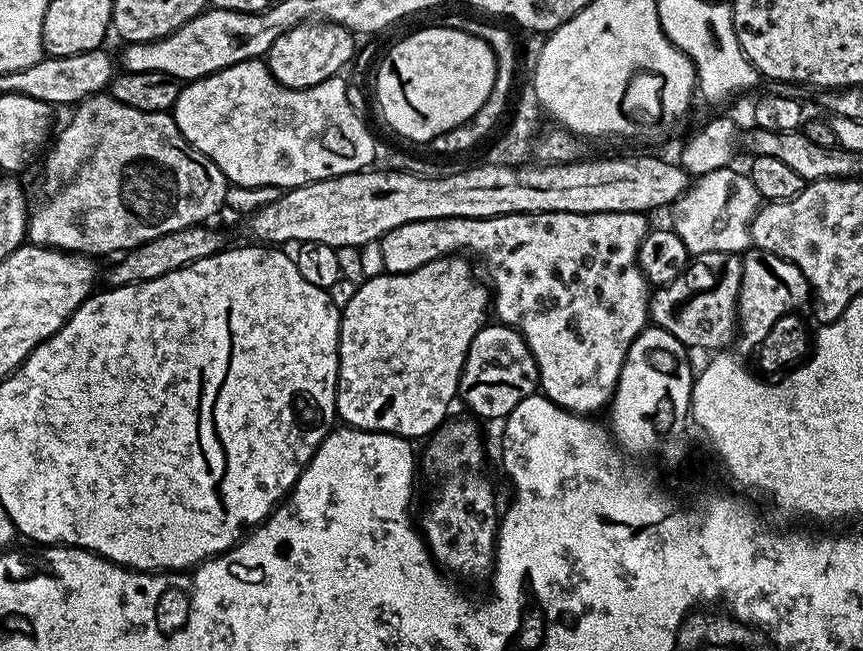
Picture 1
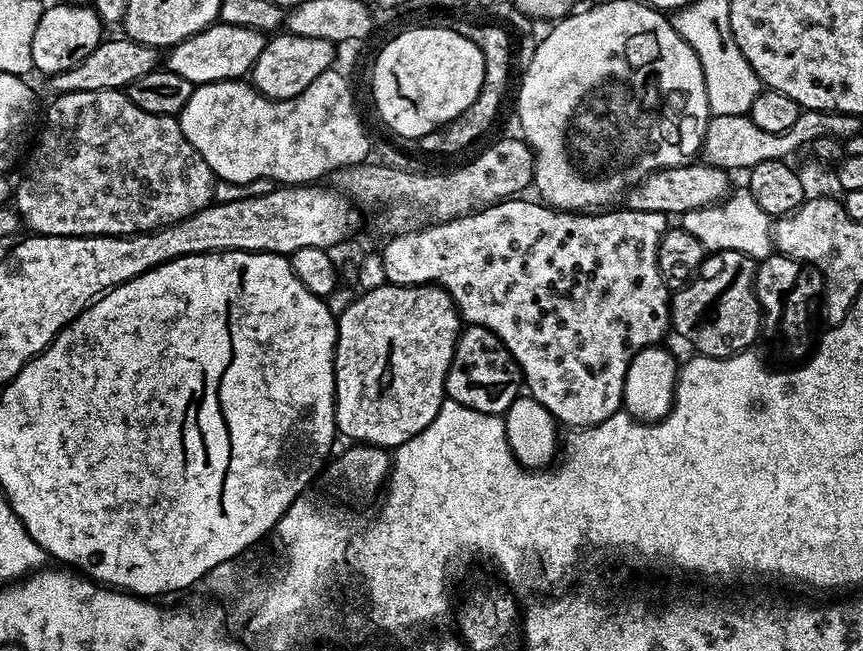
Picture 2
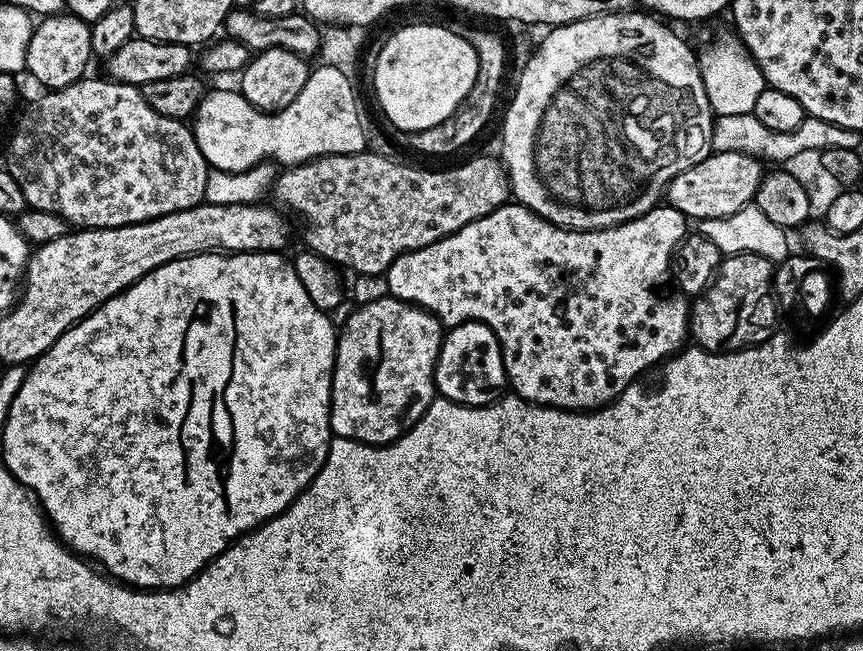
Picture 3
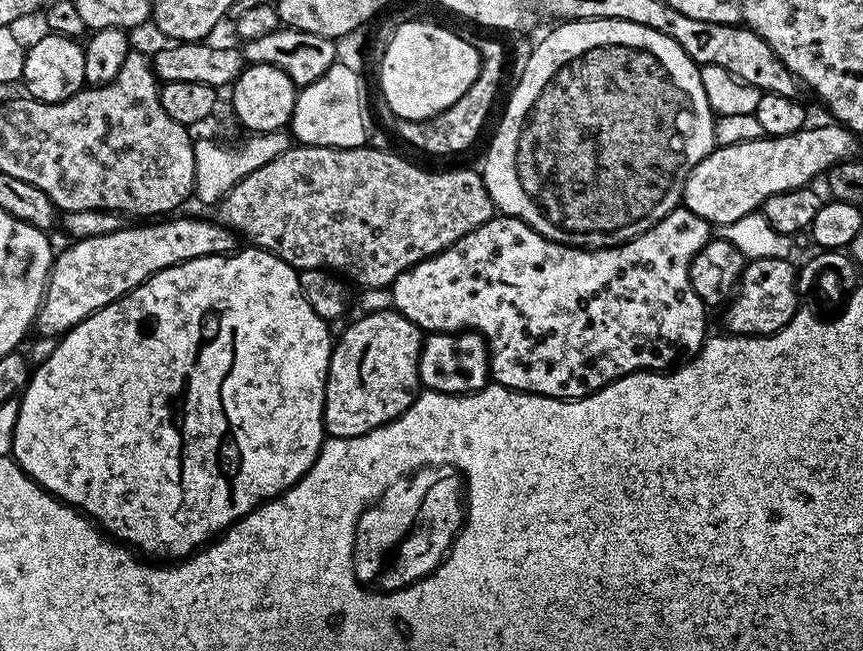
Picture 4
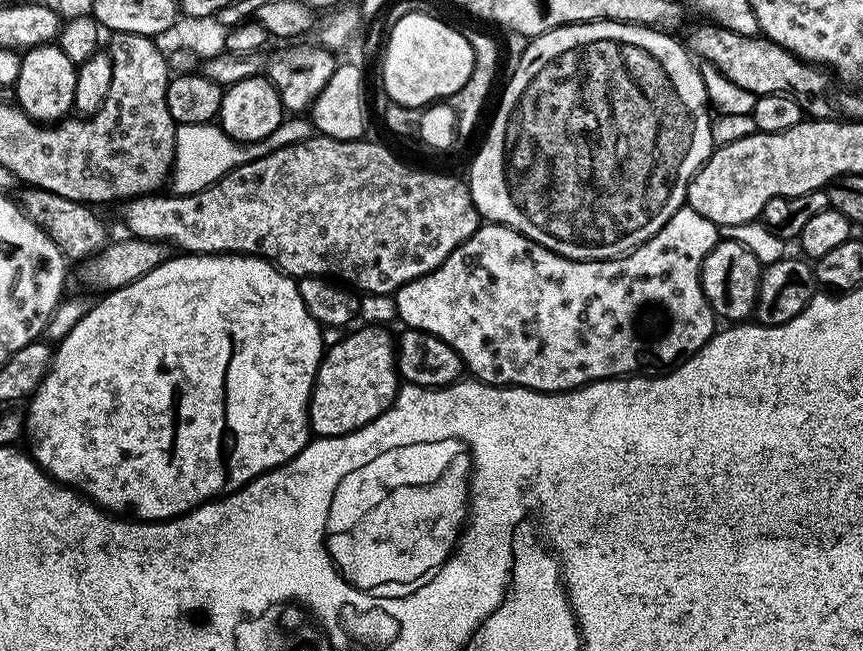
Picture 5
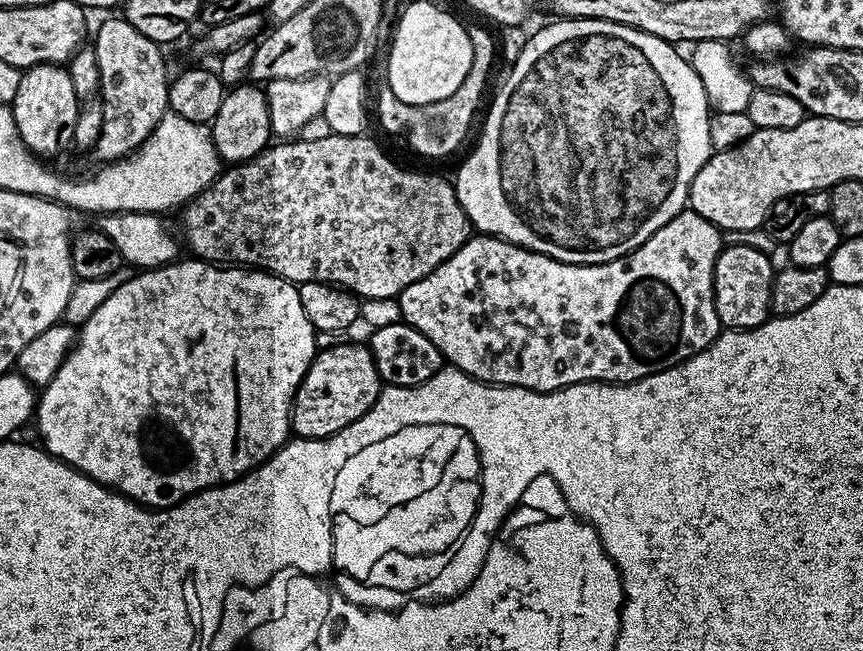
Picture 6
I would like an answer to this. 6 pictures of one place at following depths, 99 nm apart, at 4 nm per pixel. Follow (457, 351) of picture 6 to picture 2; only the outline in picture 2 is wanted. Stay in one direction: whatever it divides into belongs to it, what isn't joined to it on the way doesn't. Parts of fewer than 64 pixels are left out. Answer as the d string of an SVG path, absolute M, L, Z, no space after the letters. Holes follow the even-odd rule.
M509 198L470 212L467 216L395 233L389 239L392 241L382 248L386 278L389 284L438 284L445 288L460 309L460 319L465 325L488 328L506 346L506 350L510 350L510 354L520 367L522 384L527 395L537 400L550 413L553 420L561 425L569 424L567 427L572 430L593 428L598 422L606 422L606 418L621 411L624 402L624 383L632 359L642 349L659 345L663 341L660 339L666 334L669 335L670 290L664 285L664 279L658 270L658 246L670 227L669 217L662 212L643 212L627 206L619 210L601 210L595 214L562 212L535 199L524 199Z

